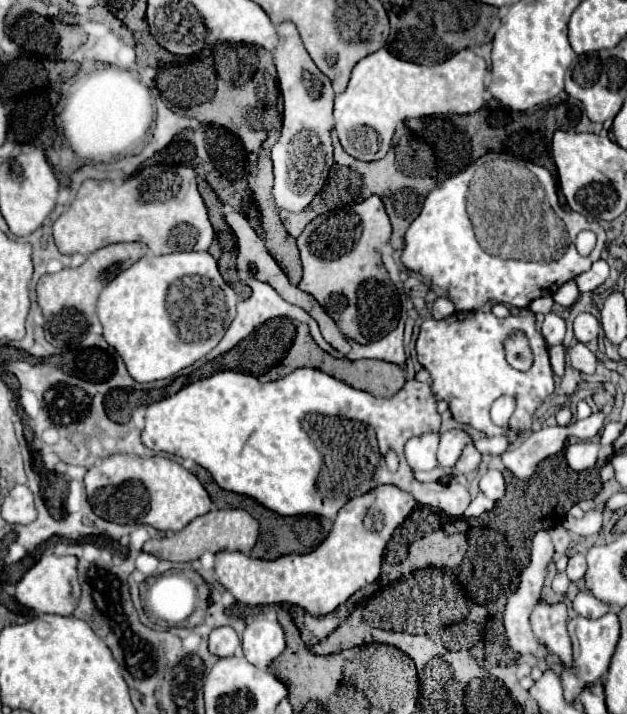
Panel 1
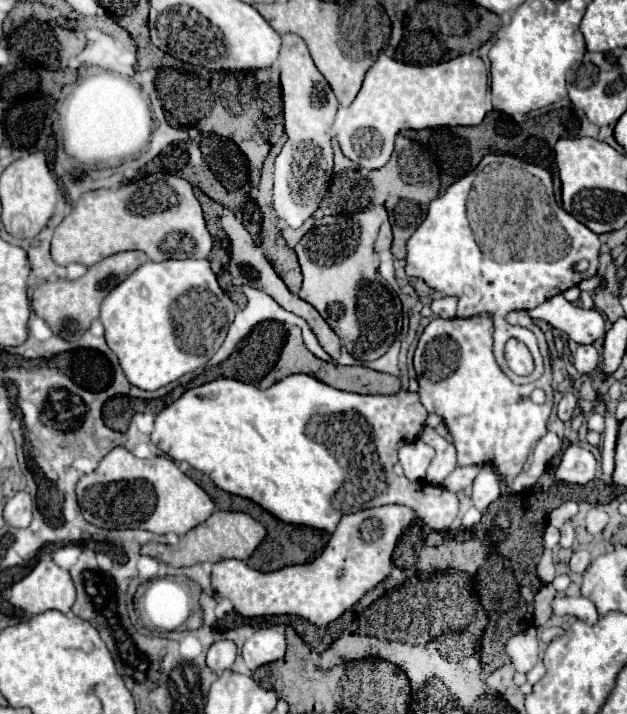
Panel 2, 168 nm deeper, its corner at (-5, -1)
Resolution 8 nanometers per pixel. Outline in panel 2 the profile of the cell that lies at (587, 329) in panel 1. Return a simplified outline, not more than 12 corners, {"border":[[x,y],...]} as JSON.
{"border":[[562,294],[528,310],[578,344],[606,334],[598,310]]}

